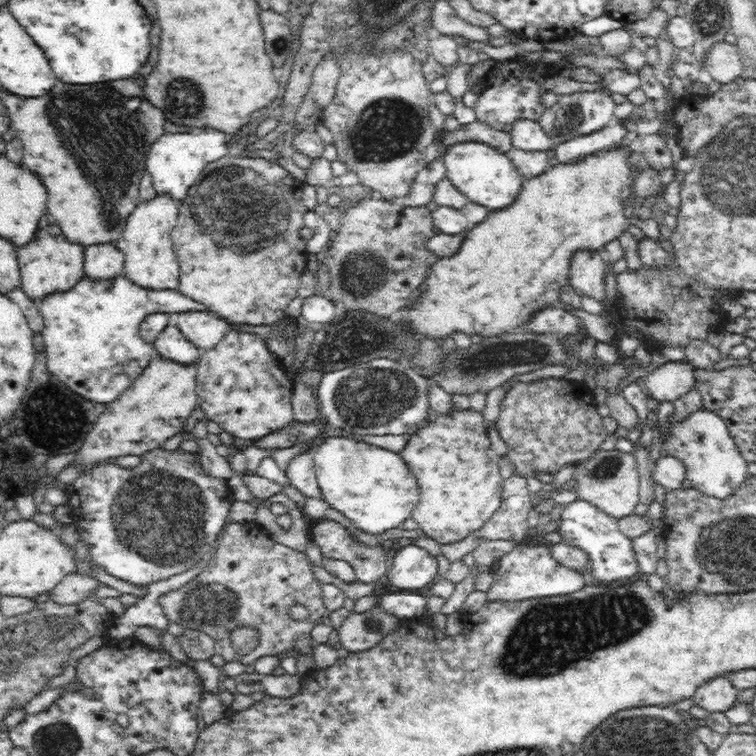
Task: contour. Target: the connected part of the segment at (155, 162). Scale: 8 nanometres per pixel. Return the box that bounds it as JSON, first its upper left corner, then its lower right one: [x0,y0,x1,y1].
[146,126,232,200]

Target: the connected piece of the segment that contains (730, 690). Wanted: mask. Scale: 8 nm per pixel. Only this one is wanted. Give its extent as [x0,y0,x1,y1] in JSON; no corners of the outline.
[693,676,739,712]

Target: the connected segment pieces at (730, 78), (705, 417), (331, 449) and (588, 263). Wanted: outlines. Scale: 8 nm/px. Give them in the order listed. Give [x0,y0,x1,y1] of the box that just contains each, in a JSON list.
[[701,41,744,84],[662,408,748,500],[314,437,419,534],[570,254,608,301]]

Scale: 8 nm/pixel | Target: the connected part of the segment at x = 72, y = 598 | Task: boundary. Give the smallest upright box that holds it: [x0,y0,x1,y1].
[48,571,100,605]

